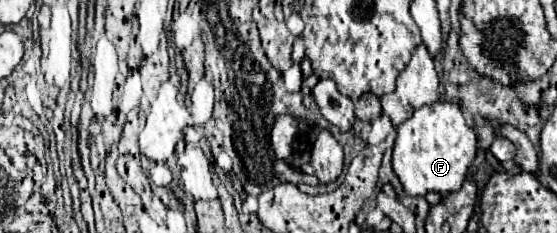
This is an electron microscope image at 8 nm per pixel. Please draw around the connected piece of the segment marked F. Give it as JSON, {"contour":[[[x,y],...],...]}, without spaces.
{"contour":[[[434,102],[418,108],[410,120],[398,126],[392,168],[408,196],[424,196],[428,192],[448,194],[462,188],[468,168],[476,158],[476,134],[466,124],[464,114],[452,102]]]}

